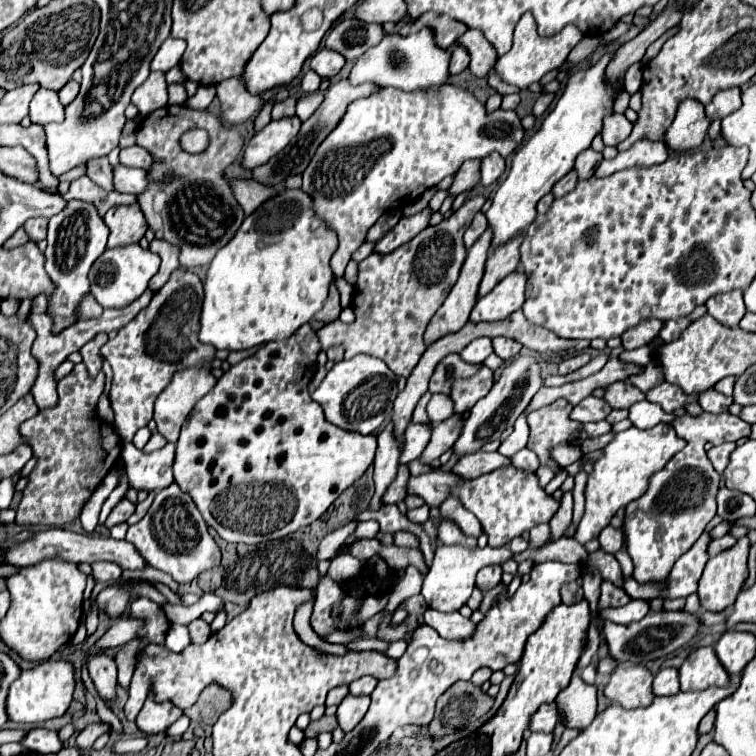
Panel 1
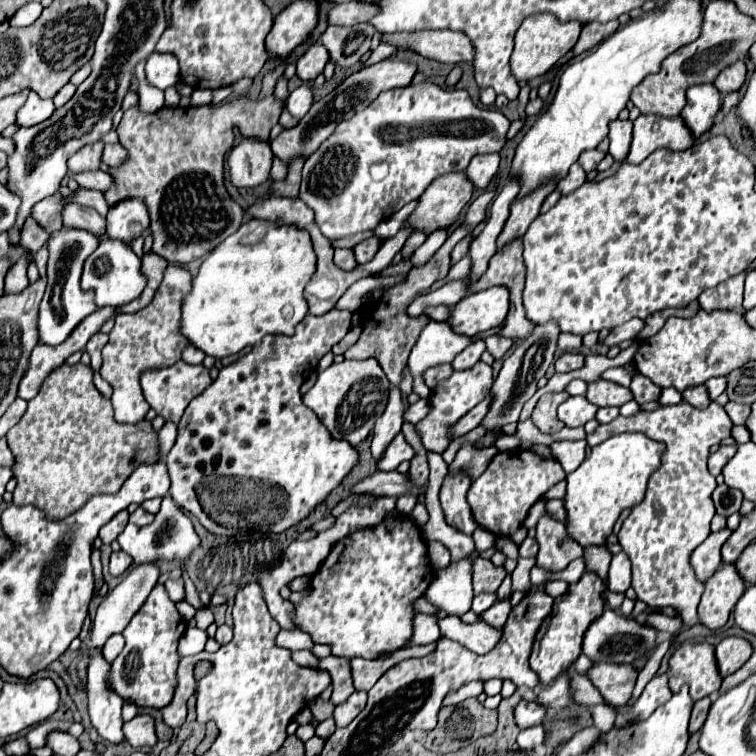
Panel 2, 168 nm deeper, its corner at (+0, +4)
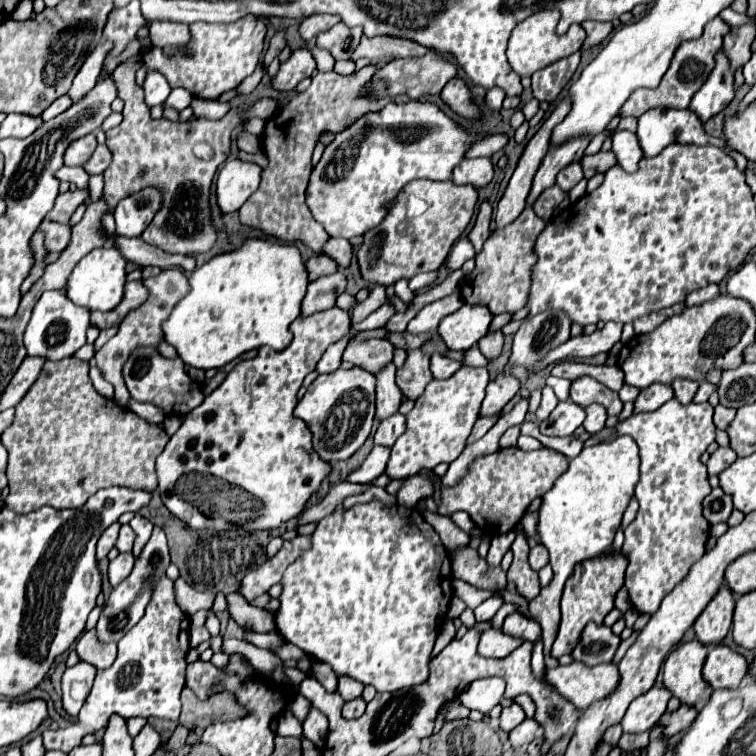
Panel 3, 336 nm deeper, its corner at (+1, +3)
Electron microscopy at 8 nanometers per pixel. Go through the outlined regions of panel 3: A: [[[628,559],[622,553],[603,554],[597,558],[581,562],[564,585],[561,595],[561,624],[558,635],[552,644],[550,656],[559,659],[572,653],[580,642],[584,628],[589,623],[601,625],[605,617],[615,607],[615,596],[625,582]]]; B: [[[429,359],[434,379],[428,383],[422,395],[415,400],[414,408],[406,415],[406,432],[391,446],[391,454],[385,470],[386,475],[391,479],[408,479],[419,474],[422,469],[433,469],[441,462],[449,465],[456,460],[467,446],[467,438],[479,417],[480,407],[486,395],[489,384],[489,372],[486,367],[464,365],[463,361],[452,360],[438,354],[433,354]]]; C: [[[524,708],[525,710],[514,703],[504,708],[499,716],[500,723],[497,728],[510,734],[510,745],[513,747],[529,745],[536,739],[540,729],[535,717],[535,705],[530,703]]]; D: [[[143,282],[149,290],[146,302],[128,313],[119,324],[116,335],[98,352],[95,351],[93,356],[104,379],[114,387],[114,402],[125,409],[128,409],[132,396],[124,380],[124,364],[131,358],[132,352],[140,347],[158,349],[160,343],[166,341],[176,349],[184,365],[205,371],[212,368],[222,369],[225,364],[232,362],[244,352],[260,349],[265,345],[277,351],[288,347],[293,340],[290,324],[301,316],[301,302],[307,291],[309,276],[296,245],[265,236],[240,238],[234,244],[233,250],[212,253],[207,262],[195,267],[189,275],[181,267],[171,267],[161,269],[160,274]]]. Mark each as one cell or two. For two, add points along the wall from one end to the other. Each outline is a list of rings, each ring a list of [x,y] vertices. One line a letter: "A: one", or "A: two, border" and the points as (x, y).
A: one
B: two, border (464, 365), (448, 377), (434, 379)
C: two, border (525, 710), (526, 716), (523, 720), (508, 732)
D: two, border (188, 275), (187, 292), (163, 322), (165, 340)

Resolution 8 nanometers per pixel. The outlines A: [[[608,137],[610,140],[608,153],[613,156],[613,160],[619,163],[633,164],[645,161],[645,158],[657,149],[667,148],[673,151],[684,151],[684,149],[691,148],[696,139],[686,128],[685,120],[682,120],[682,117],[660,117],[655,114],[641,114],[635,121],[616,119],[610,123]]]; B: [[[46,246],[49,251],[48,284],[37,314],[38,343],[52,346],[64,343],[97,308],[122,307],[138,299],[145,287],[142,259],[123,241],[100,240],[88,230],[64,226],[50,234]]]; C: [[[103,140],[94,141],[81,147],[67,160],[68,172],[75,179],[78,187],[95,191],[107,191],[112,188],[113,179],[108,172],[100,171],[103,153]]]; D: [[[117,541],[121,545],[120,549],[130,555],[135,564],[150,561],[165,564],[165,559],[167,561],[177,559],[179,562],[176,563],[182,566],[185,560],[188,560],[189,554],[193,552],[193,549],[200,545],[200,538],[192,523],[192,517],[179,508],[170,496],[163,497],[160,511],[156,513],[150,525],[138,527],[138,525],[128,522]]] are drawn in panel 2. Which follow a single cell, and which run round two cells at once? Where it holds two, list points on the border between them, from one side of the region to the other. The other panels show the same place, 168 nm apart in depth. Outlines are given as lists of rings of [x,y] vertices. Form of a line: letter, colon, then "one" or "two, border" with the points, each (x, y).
A: two, border (632, 121), (631, 142), (626, 154), (626, 161)
B: two, border (100, 240), (82, 264), (79, 278), (80, 287), (93, 294), (93, 301), (98, 307)
C: two, border (98, 170), (85, 170), (71, 175)
D: one

